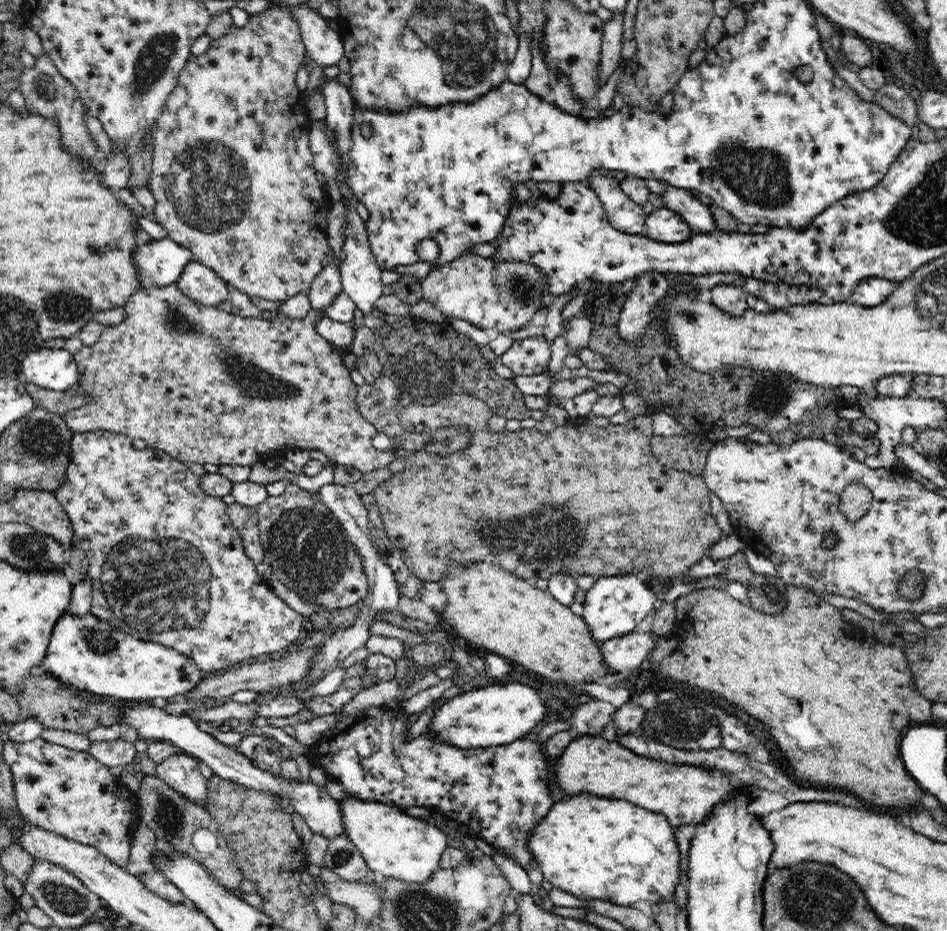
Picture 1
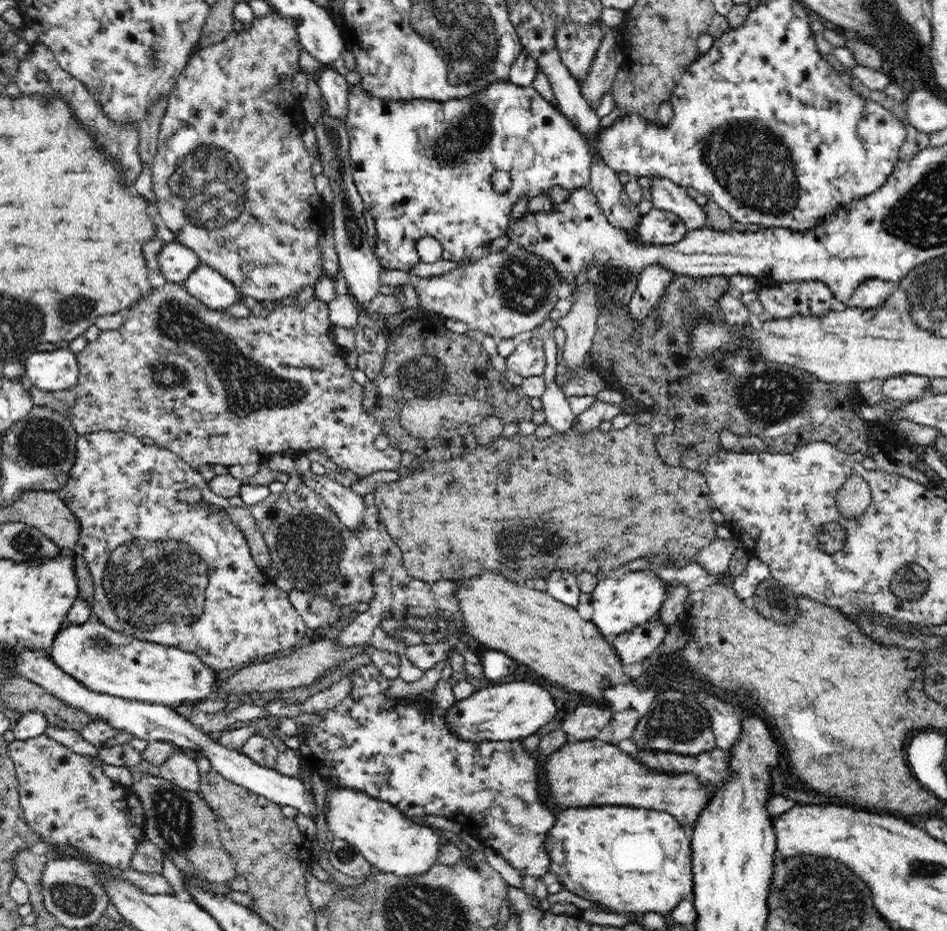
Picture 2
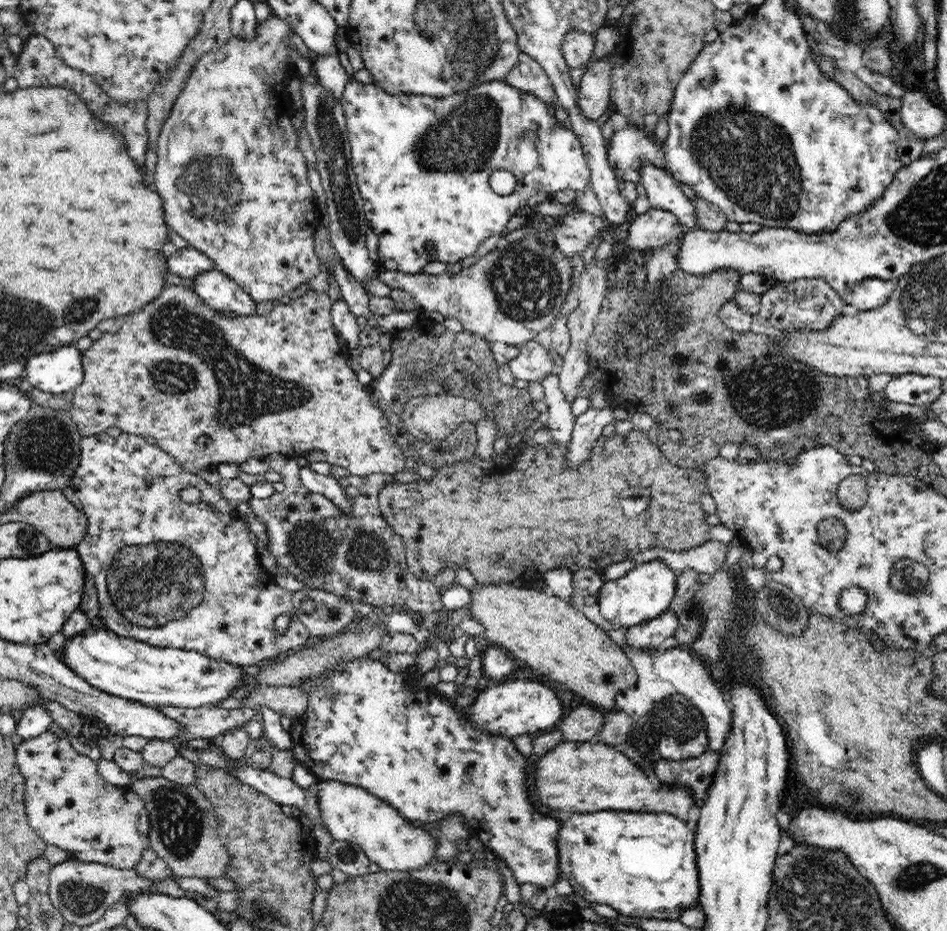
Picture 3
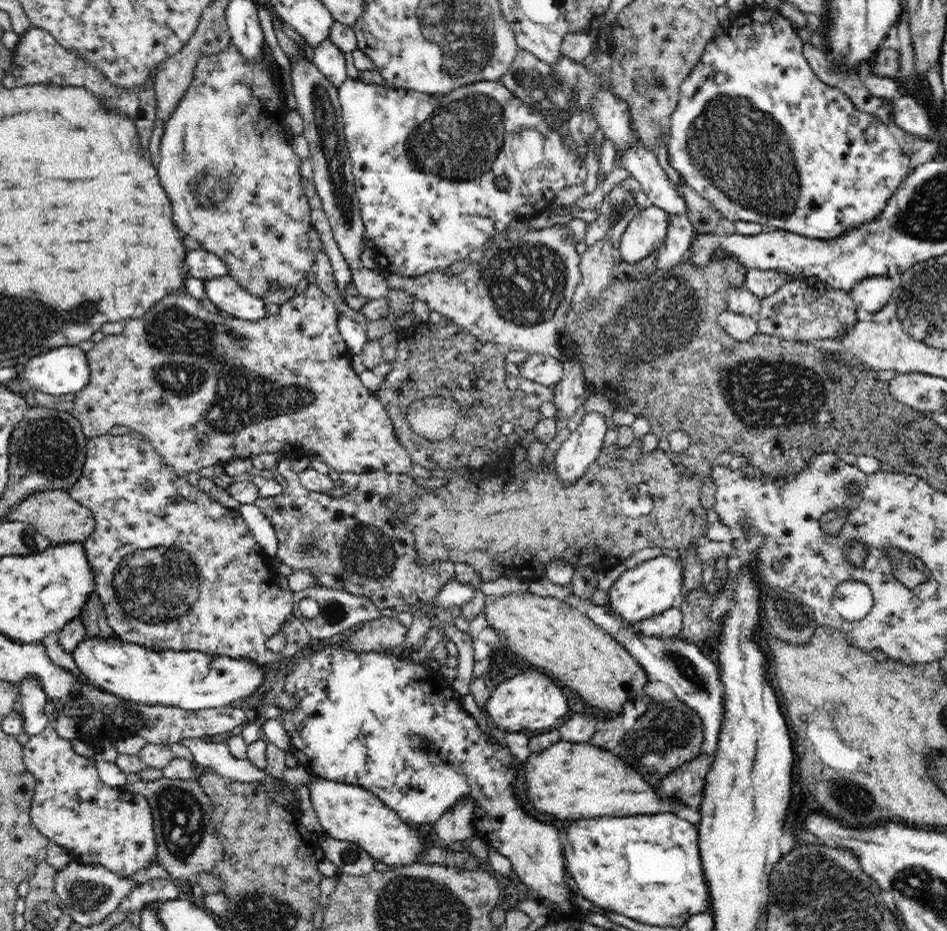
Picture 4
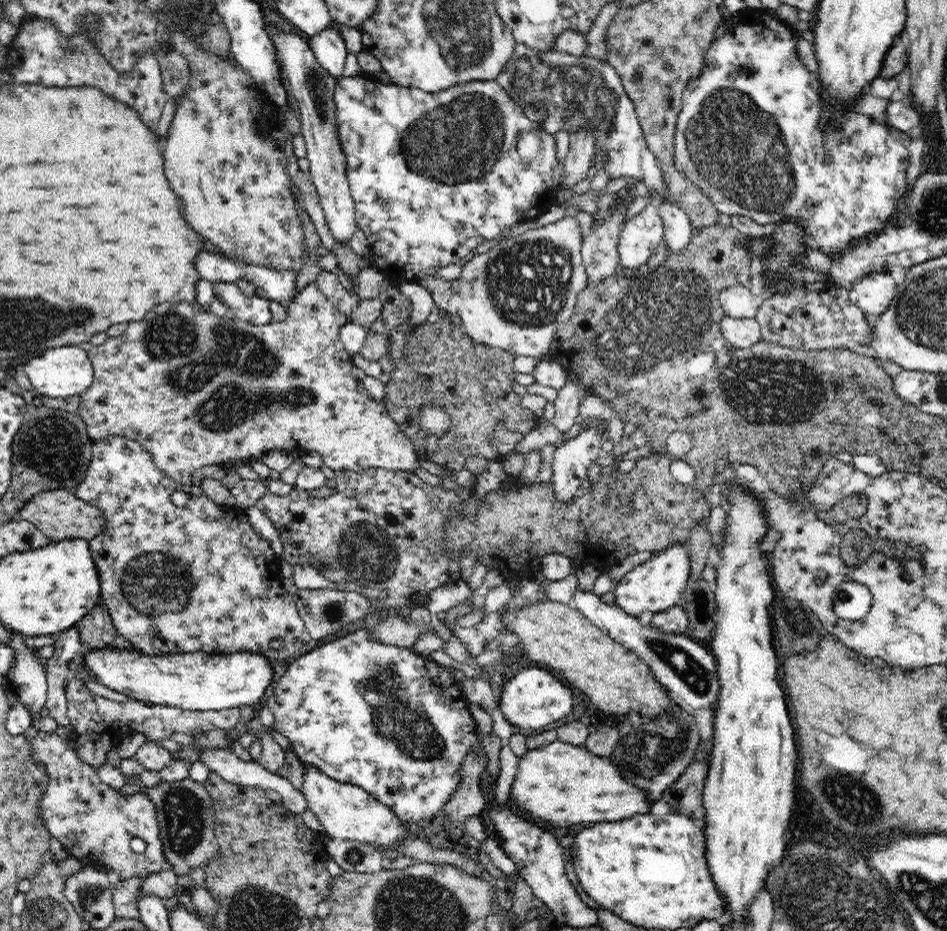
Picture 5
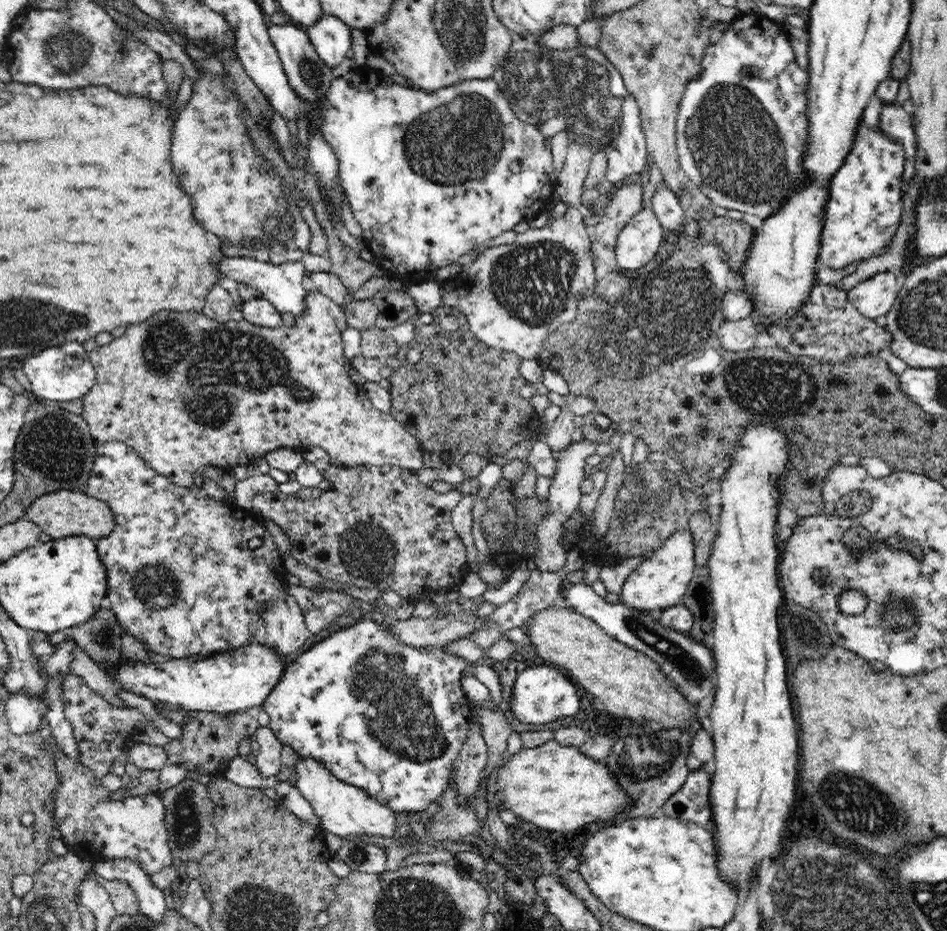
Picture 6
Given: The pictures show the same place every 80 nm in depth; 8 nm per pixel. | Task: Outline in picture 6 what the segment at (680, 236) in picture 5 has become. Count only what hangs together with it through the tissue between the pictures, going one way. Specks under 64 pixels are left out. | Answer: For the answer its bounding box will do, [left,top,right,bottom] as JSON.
[649,180,690,236]

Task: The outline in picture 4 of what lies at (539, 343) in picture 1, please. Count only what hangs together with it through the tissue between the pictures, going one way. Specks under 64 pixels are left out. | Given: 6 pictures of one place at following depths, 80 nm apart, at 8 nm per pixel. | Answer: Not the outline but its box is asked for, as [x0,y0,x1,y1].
[517,353,563,387]

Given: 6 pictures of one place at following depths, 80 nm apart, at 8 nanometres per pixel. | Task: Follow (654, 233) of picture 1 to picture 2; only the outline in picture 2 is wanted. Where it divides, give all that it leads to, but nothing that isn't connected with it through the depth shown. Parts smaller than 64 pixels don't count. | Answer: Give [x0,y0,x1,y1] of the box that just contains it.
[637,208,688,245]

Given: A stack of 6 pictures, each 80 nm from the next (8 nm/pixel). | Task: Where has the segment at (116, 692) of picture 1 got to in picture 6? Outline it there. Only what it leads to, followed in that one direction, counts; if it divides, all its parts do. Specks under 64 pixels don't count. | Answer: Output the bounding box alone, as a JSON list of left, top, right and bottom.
[106,644,284,713]

